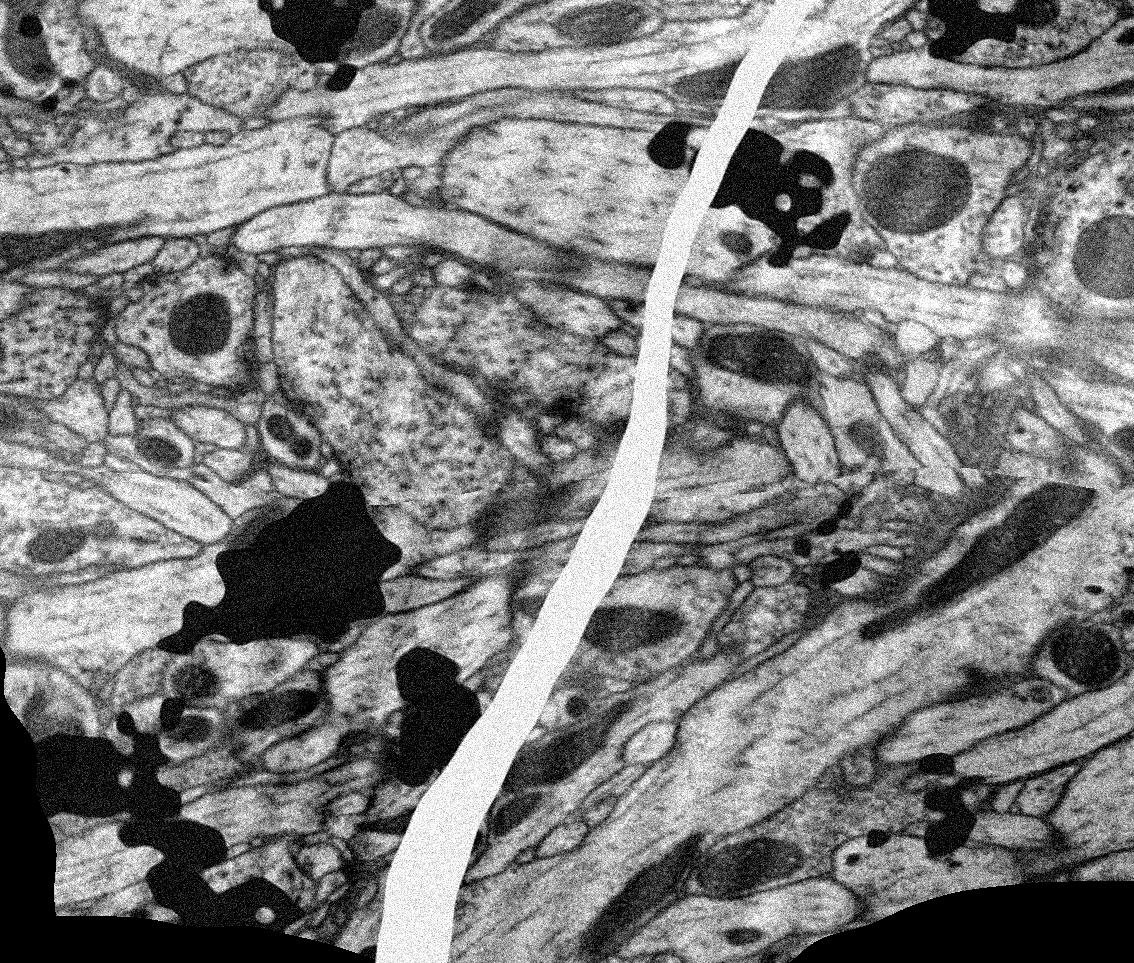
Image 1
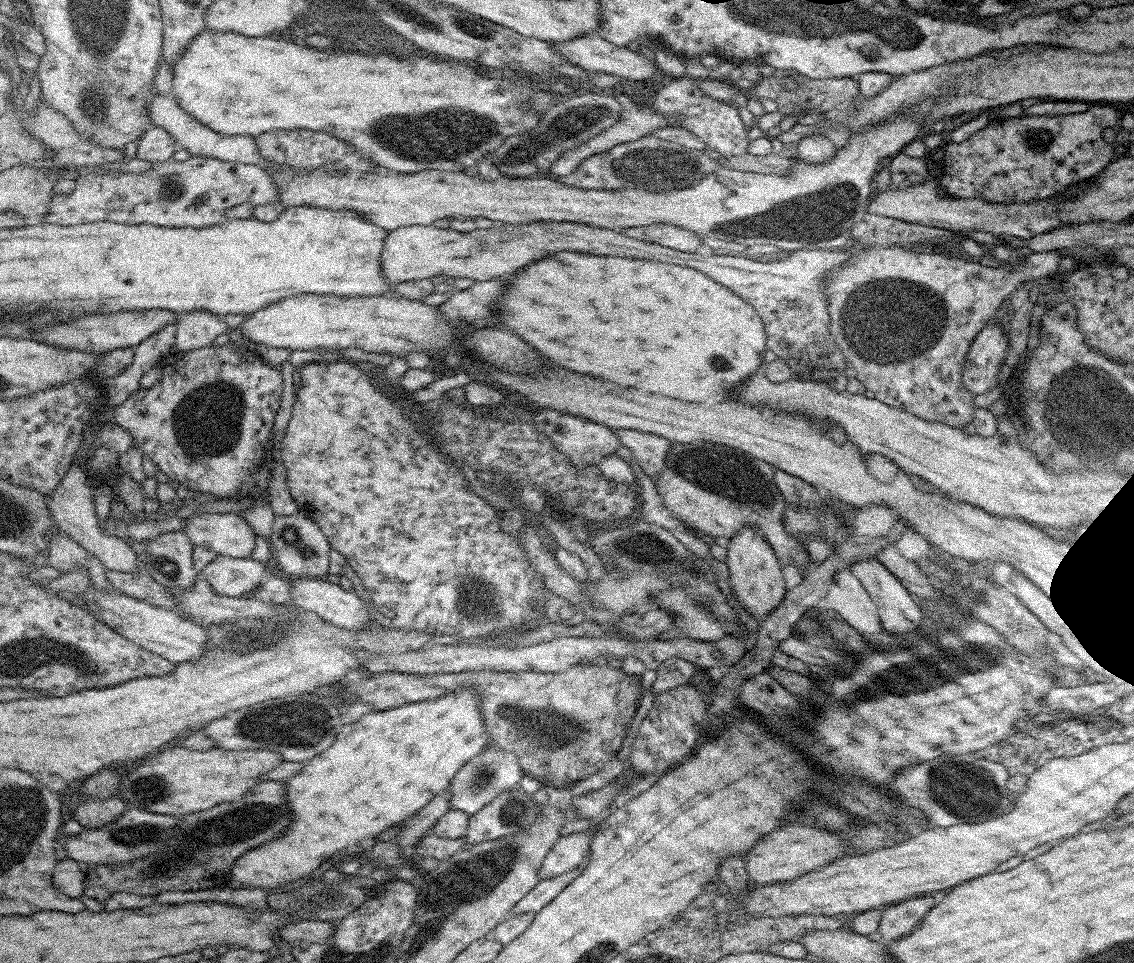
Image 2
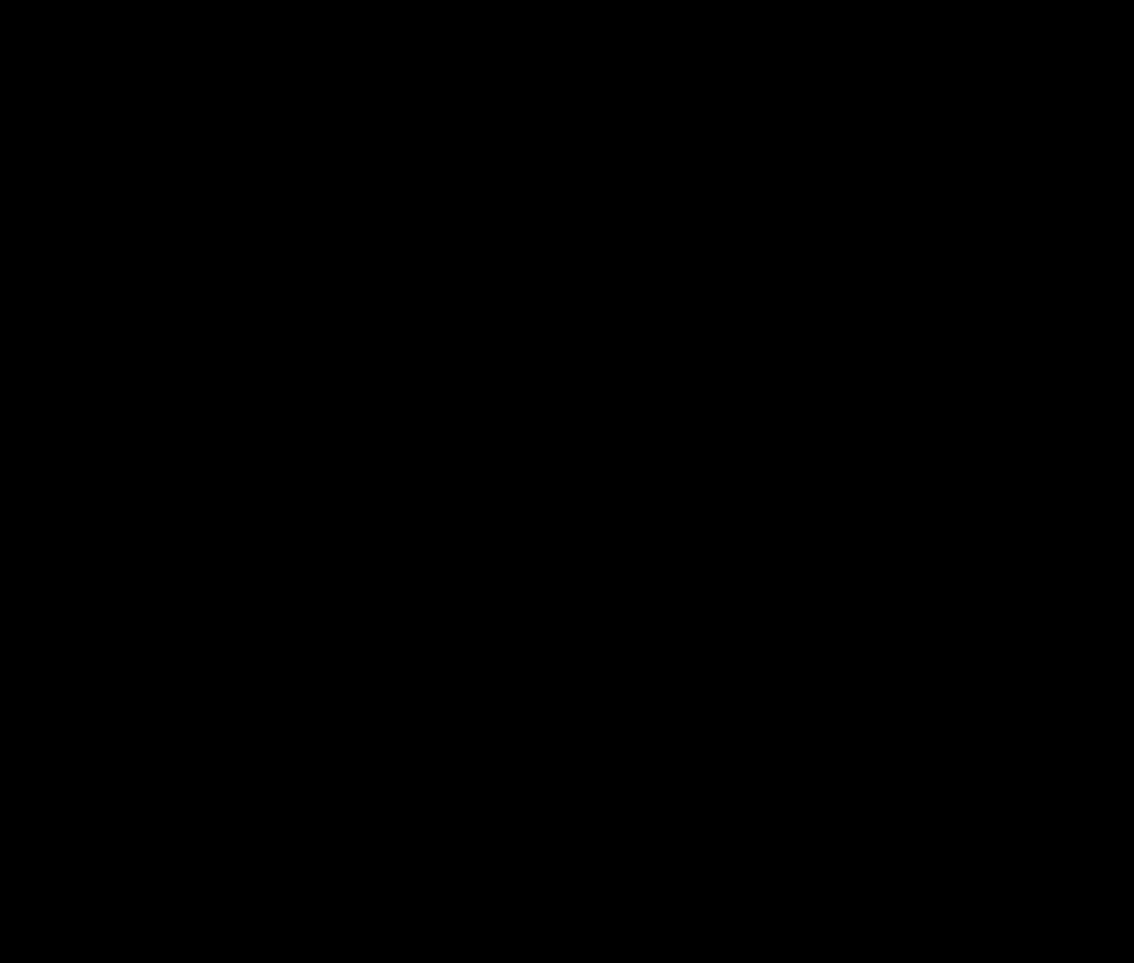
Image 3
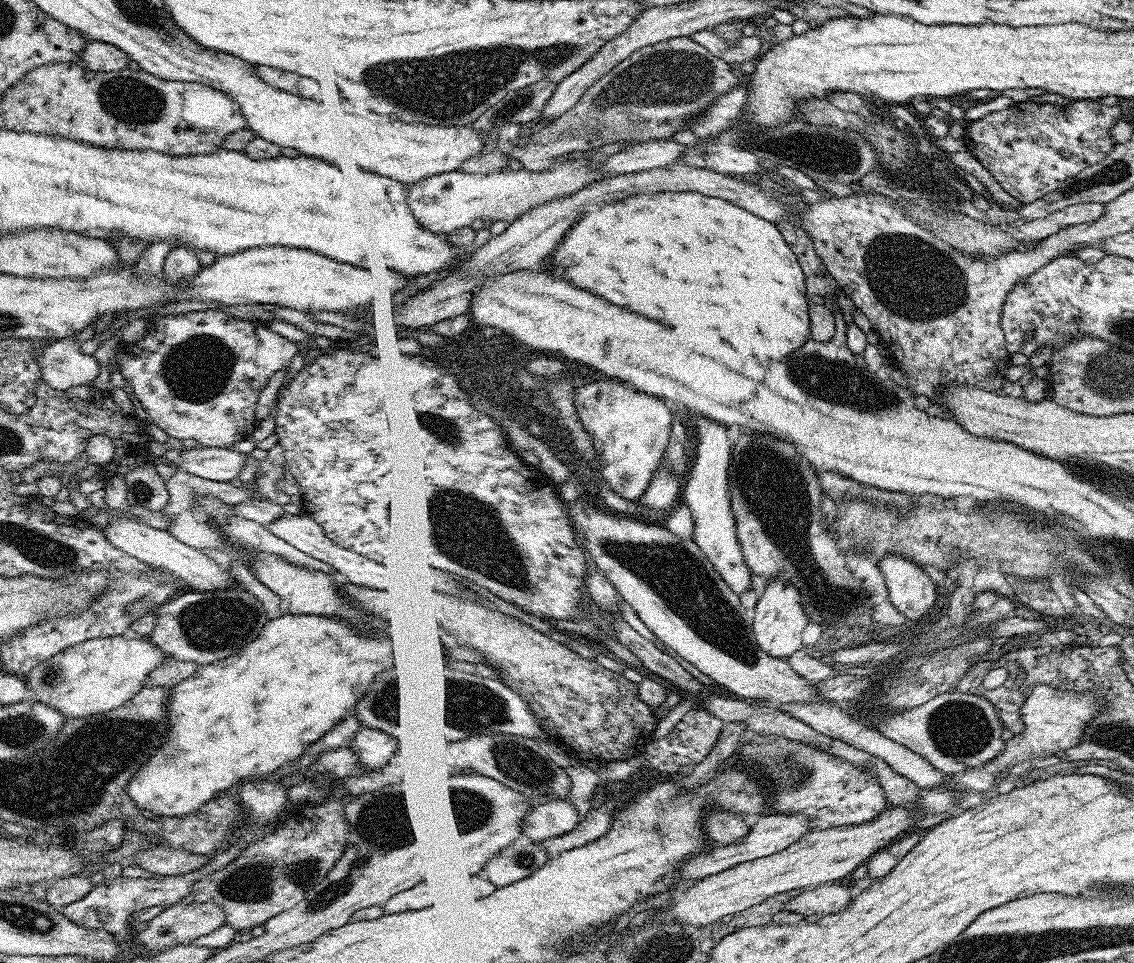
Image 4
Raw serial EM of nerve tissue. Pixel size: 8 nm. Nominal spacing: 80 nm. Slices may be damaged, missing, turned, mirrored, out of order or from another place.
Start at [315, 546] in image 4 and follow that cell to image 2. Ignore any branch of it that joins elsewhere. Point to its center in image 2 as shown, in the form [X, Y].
[343, 608]

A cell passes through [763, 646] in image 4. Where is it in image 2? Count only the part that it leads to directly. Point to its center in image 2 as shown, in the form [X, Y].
[755, 576]

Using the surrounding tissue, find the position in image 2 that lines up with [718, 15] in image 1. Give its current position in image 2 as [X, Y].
[754, 166]

